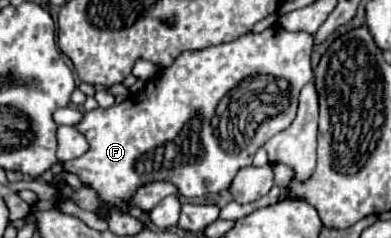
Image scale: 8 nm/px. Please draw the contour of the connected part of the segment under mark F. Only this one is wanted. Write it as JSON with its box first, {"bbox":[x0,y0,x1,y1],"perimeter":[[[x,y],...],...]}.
{"bbox":[64,26,314,218],"perimeter":[[[272,26],[260,34],[246,34],[238,40],[210,46],[208,50],[184,52],[172,66],[148,80],[144,92],[132,94],[110,108],[84,112],[82,120],[74,128],[82,132],[90,148],[80,158],[64,162],[64,170],[78,174],[84,184],[98,192],[106,206],[118,206],[122,212],[136,218],[142,218],[142,214],[132,206],[130,198],[140,186],[150,182],[168,180],[182,196],[202,196],[226,190],[238,170],[252,164],[256,150],[294,122],[300,90],[312,80],[312,44],[314,38],[310,34],[288,32]]]}

